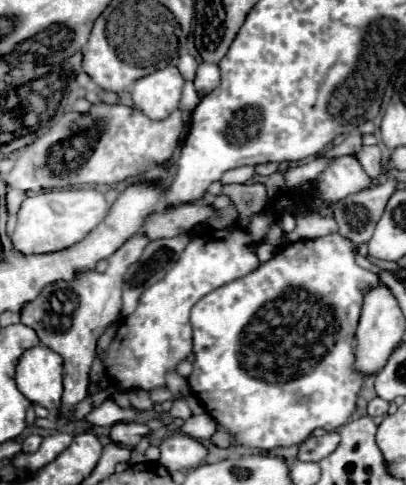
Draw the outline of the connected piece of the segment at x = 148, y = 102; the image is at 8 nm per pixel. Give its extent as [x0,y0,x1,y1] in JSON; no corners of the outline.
[131,65,185,119]

